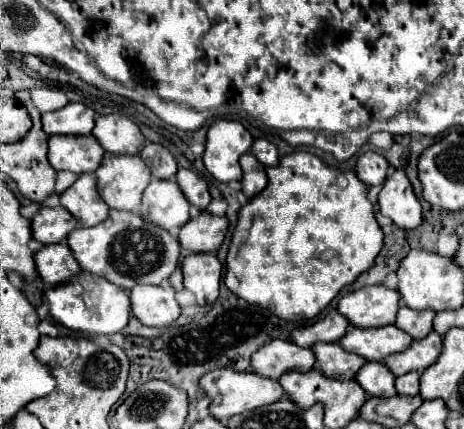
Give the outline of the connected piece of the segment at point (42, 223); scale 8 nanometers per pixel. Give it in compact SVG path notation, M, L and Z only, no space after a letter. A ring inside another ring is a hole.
M40 207L32 219L32 237L44 245L66 241L78 221L64 207Z

